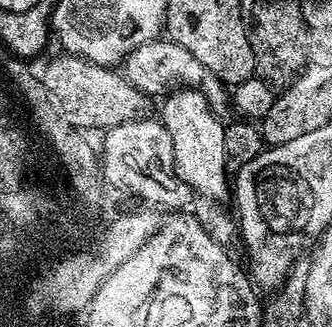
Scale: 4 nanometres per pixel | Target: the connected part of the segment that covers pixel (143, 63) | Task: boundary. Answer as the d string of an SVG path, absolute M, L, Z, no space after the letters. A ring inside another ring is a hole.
M169 39L149 41L136 47L136 51L132 51L127 55L126 60L121 62L120 69L128 83L145 95L153 95L152 93L169 95L179 87L198 89L210 104L211 109L219 115L225 114L226 104L229 106L232 101L225 81L212 75L208 71L208 67L204 67L204 63L200 63L200 59L196 59L196 55L192 55L192 51L184 51L184 47L180 47L180 43Z

